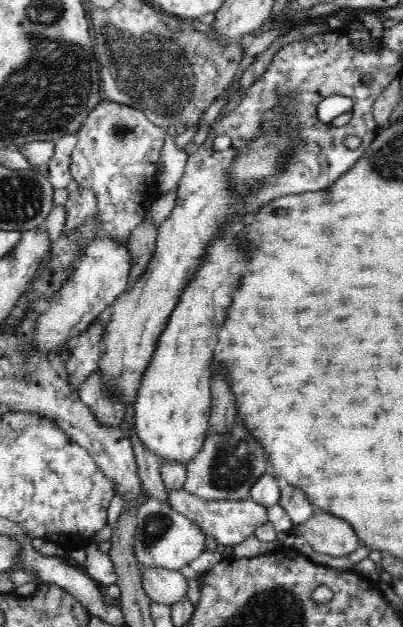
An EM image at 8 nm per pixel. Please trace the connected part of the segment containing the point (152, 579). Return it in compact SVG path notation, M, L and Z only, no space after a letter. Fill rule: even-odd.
M139 565L139 571L141 571L143 589L153 601L173 605L175 601L183 599L183 595L187 595L187 579L179 571L155 565L151 567Z

